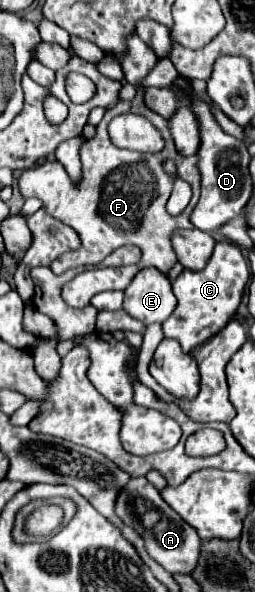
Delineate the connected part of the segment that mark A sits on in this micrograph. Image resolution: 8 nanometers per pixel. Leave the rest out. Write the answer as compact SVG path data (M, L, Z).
M144 476L130 478L126 490L118 492L114 510L126 526L132 526L142 536L144 548L150 558L154 558L170 574L190 574L194 570L202 540L198 538L196 530L190 528L190 524L186 524L178 514L174 514L174 510L162 500L160 492Z

